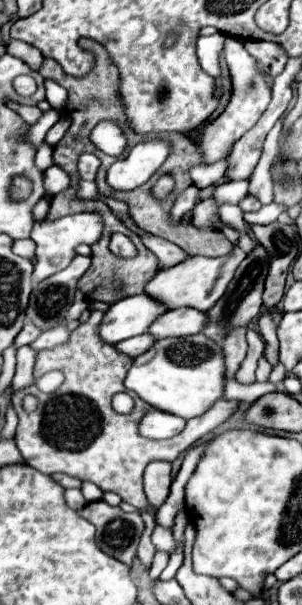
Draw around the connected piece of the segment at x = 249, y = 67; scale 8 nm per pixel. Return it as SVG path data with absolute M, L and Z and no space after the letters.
M228 37L224 43L224 57L226 57L226 63L228 63L230 75L232 75L232 99L216 121L204 125L198 131L198 135L194 135L194 141L198 143L202 155L206 157L206 163L214 163L214 161L222 159L230 151L232 143L238 141L248 129L252 129L256 125L256 121L266 111L270 97L272 97L270 87L266 87L266 77L256 71L256 59L244 49L242 41Z

